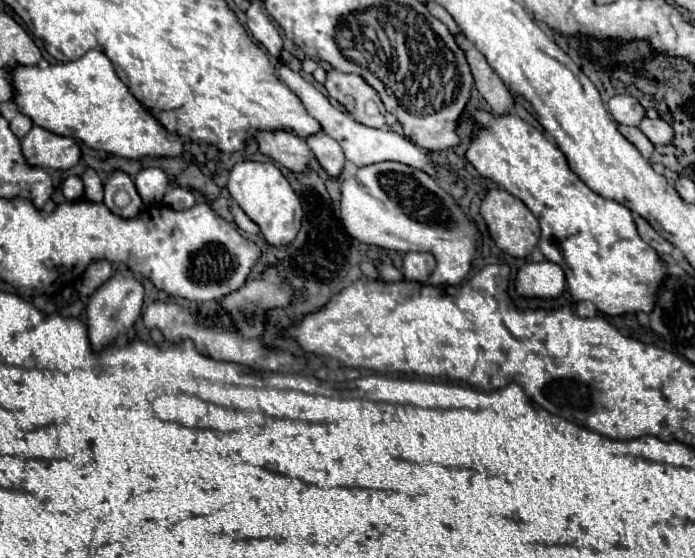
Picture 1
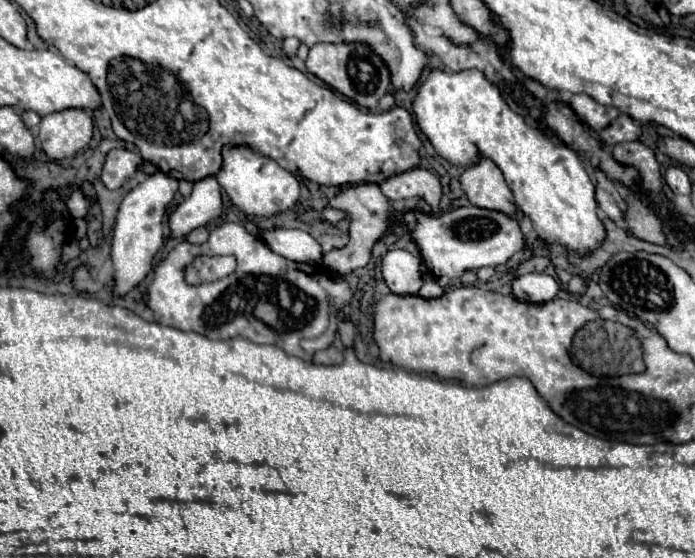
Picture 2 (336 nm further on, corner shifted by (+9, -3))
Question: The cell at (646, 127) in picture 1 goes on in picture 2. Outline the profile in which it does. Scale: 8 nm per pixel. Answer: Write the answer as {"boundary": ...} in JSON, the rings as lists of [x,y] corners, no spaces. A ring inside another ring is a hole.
{"boundary":[[[618,115],[604,131],[598,133],[598,139],[604,145],[616,145],[616,143],[624,143],[624,141],[636,141],[640,137],[642,129],[640,123],[636,123],[634,119],[630,119],[628,115]]]}

